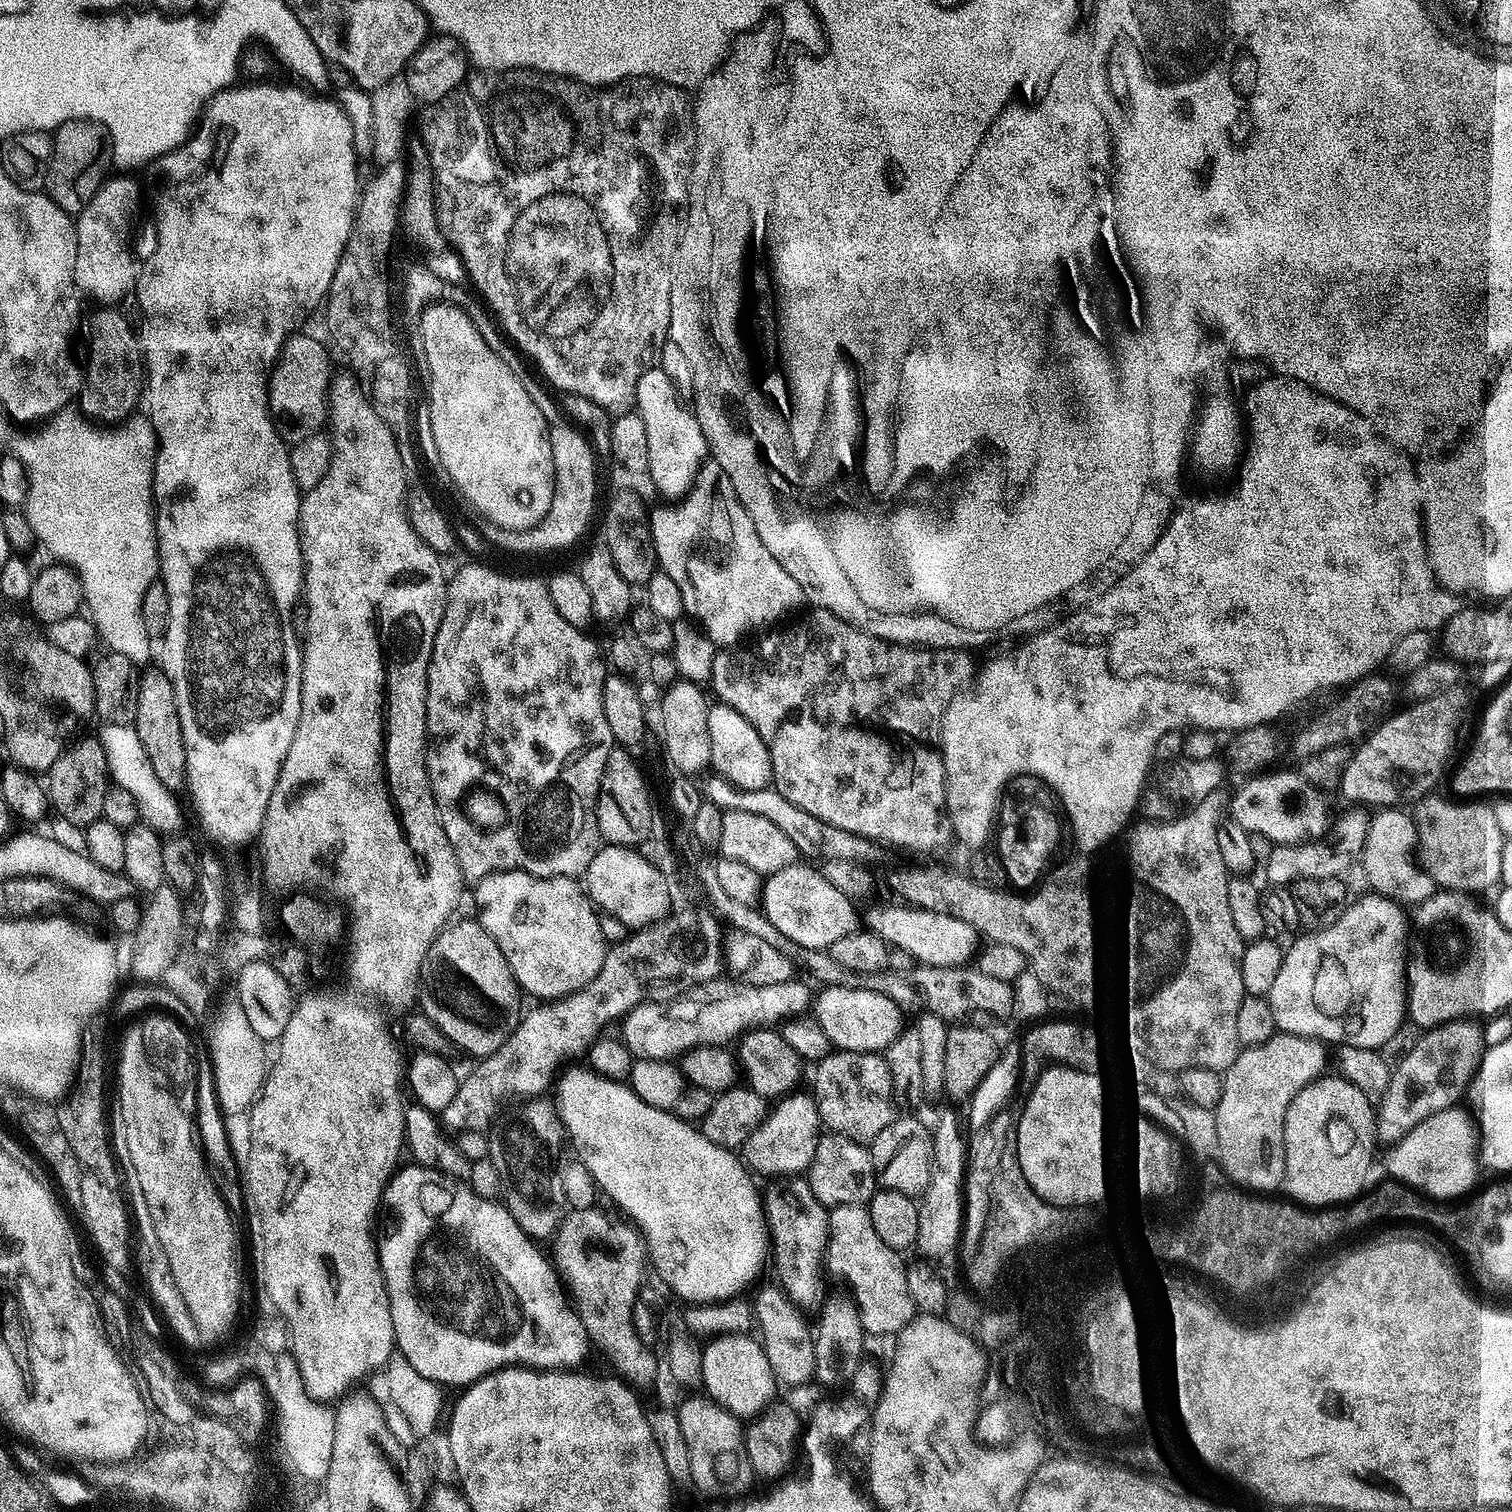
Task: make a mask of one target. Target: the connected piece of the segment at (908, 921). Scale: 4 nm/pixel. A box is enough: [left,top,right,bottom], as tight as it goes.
[867,908,978,967]

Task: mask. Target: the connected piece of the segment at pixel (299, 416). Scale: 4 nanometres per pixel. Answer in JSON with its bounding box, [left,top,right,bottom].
[268,334,330,430]

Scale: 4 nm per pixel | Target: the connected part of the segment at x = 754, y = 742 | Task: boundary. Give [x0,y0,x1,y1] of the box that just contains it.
[708,703,772,791]

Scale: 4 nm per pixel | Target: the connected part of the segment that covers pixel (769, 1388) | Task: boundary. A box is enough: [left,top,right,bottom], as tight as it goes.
[703,1334,777,1418]

